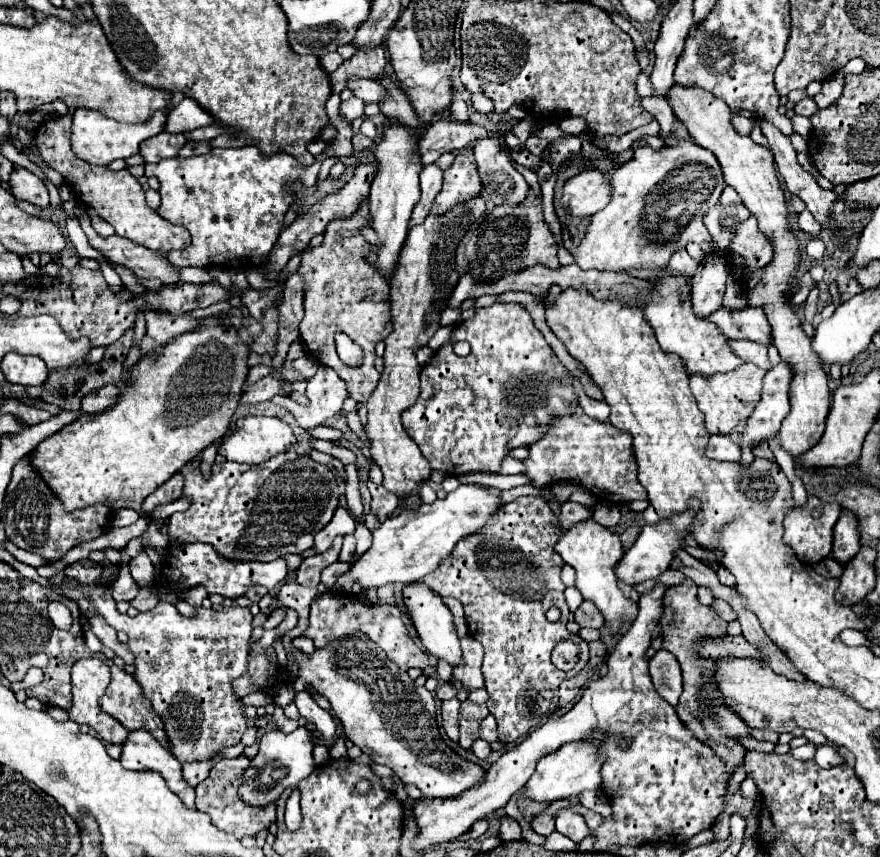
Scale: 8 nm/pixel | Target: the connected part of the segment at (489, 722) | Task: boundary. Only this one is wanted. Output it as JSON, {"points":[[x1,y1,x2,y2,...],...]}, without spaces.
{"points":[[487,716,487,718,481,722,479,736,481,736,481,740,485,740,485,742,497,742,497,728,495,728,495,718,493,718,493,716]]}

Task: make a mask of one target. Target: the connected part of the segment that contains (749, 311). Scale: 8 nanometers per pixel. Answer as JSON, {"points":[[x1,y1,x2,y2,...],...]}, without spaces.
{"points":[[721,308,715,316,707,318,715,322,727,338,733,340,751,340,763,346,771,344,771,328,761,308,743,308,743,310,729,310]]}

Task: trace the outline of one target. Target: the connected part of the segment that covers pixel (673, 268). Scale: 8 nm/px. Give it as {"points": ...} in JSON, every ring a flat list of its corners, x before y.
{"points":[[683,248,683,250,677,250,677,252,671,256,671,260,669,260,669,264,667,264,667,270,673,272,673,274,693,274,693,272,697,270,697,266,699,266,699,262,695,262,695,260,687,254,687,250]]}

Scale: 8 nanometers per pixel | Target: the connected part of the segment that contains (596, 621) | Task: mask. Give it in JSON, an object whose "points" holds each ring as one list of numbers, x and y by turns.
{"points":[[583,600,583,604,575,610,575,622,585,628,601,628,603,626,603,616,601,612,595,608,595,604,591,600]]}

